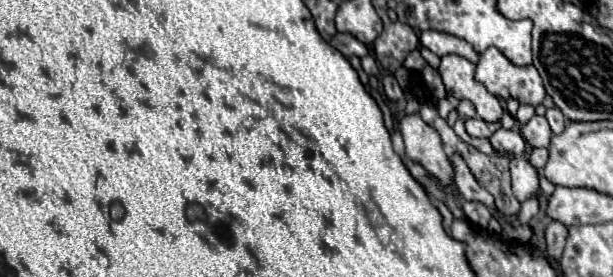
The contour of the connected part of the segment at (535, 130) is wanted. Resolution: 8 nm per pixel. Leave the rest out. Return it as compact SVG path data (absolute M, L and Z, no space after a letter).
M533 116L525 126L521 126L521 134L533 148L547 148L551 140L551 128L543 116Z

